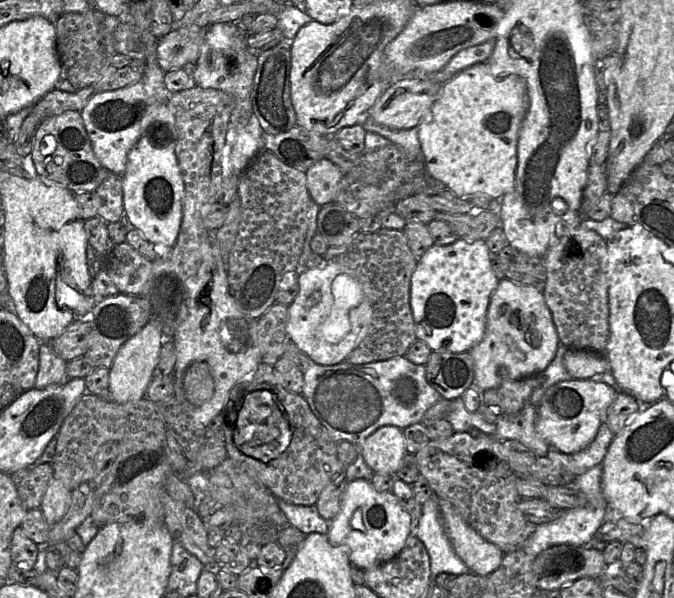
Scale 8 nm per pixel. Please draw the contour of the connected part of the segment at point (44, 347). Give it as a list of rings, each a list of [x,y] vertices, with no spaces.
[[[42,342],[39,348],[39,367],[34,388],[42,389],[49,385],[62,385],[70,378],[66,371],[67,361],[53,350],[49,342]]]

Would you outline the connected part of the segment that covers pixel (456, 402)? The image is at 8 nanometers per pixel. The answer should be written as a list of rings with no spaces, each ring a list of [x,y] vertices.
[[[463,395],[452,400],[451,410],[445,420],[452,425],[455,432],[480,430],[488,435],[496,433],[495,423],[486,421],[481,415],[481,405],[479,410],[469,411],[465,408]]]

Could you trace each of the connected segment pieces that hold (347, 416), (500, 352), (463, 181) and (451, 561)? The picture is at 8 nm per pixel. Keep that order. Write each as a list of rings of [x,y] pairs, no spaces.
[[[405,356],[366,364],[343,361],[320,365],[311,360],[304,374],[302,396],[312,412],[338,443],[349,441],[360,448],[373,432],[391,425],[400,429],[421,423],[425,412],[440,398],[428,383],[424,364],[415,364]]]
[[[504,278],[491,295],[485,334],[470,350],[473,381],[480,389],[487,391],[504,382],[541,374],[554,359],[559,343],[543,293],[532,286]]]
[[[487,62],[474,64],[453,76],[450,80],[442,84],[440,94],[431,108],[427,111],[422,122],[418,125],[418,136],[423,152],[425,172],[442,181],[446,186],[458,196],[476,195],[502,198],[515,188],[516,169],[518,163],[517,147],[520,127],[528,108],[528,94],[525,81],[518,75],[511,74],[503,79],[495,78],[490,71]]]
[[[433,493],[423,504],[422,515],[416,528],[416,535],[424,543],[430,557],[431,582],[435,582],[437,575],[443,572],[456,576],[470,572],[453,549],[438,500],[438,496]]]

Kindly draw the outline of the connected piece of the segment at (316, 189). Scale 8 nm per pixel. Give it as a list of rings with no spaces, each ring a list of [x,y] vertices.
[[[328,158],[317,161],[306,170],[307,187],[312,200],[319,206],[335,202],[342,171]]]

